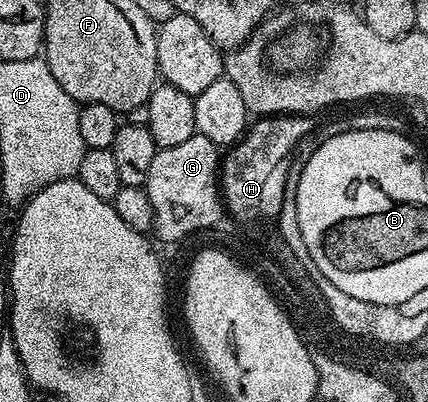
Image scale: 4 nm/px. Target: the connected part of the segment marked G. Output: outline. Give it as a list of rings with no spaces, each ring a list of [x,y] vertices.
[[[195,134],[188,138],[188,142],[180,142],[180,146],[159,148],[152,158],[152,166],[148,166],[148,174],[144,191],[151,200],[154,211],[153,235],[158,235],[162,240],[182,240],[193,232],[202,232],[214,223],[223,219],[218,213],[218,202],[214,195],[214,184],[220,180],[220,148],[208,138]]]

